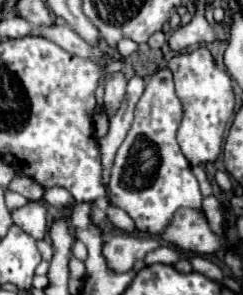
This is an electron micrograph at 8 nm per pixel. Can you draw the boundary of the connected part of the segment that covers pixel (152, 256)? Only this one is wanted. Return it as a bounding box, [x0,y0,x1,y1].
[145,245,183,265]

